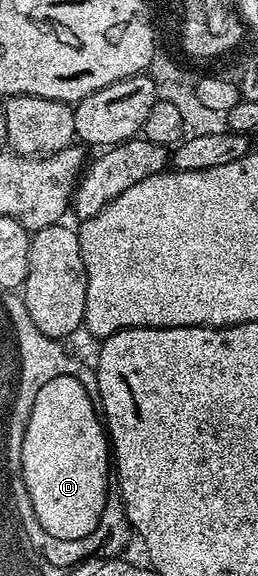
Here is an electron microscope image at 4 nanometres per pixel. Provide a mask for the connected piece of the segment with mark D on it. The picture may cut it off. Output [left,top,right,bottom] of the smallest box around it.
[20,382,110,538]

